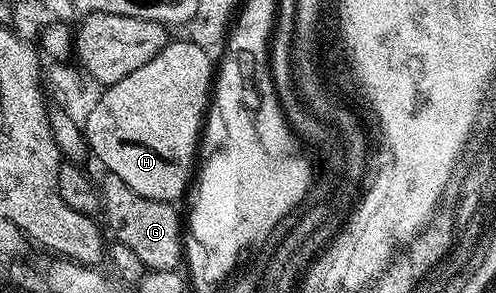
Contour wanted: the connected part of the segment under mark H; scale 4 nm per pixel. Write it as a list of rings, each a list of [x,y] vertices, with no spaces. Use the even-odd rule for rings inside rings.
[[[187,39],[169,40],[168,46],[150,63],[138,67],[138,71],[130,71],[126,79],[118,79],[118,83],[107,86],[96,102],[91,102],[88,118],[83,130],[87,148],[104,164],[107,172],[118,175],[130,191],[142,195],[146,199],[179,202],[179,197],[189,192],[194,170],[198,165],[196,144],[200,141],[200,128],[206,124],[209,109],[209,96],[213,92],[214,61],[192,41]]]

